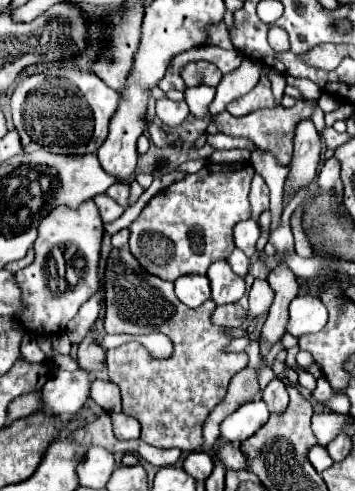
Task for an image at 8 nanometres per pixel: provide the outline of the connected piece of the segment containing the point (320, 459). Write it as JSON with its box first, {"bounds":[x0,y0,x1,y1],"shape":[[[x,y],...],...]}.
{"bounds":[308,445,334,473],"shape":[[[320,445],[310,447],[310,451],[308,451],[308,461],[312,463],[312,467],[314,467],[318,473],[322,473],[324,469],[328,469],[328,467],[334,463],[334,461],[330,459],[326,447],[320,447]]]}

